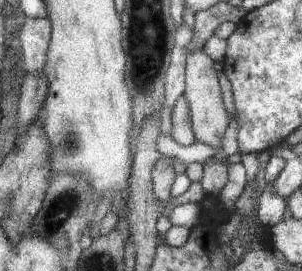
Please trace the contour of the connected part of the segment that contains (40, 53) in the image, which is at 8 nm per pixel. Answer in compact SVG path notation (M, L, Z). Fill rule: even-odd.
M23 19L19 35L22 46L23 63L29 66L29 70L32 71L33 74L44 70L51 33L50 19Z

